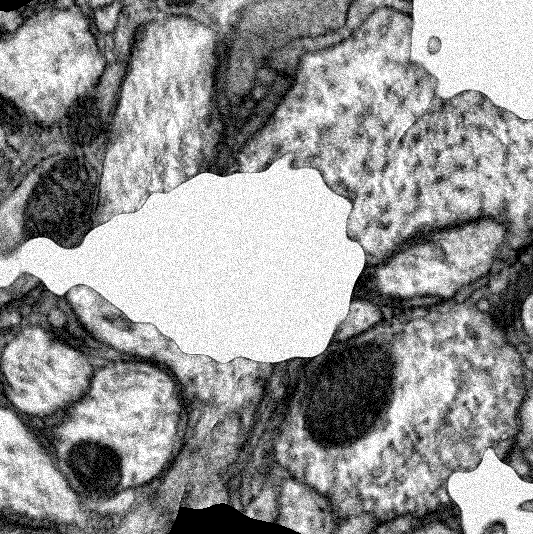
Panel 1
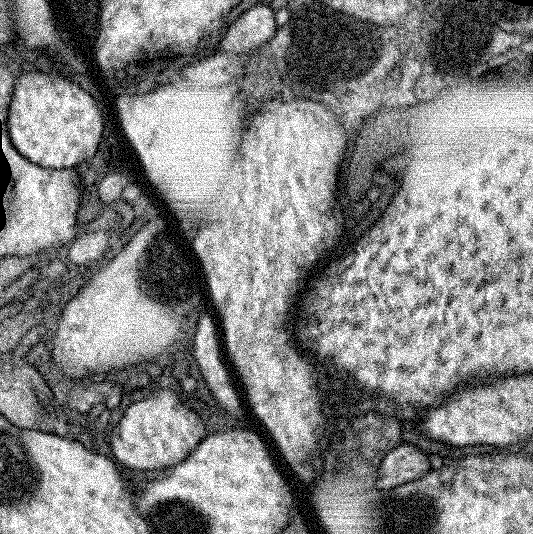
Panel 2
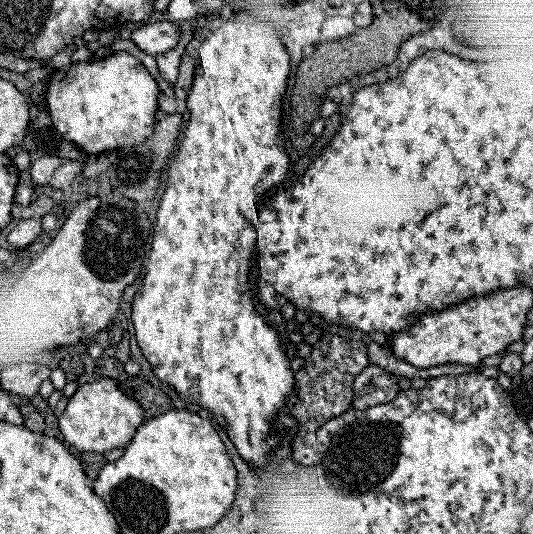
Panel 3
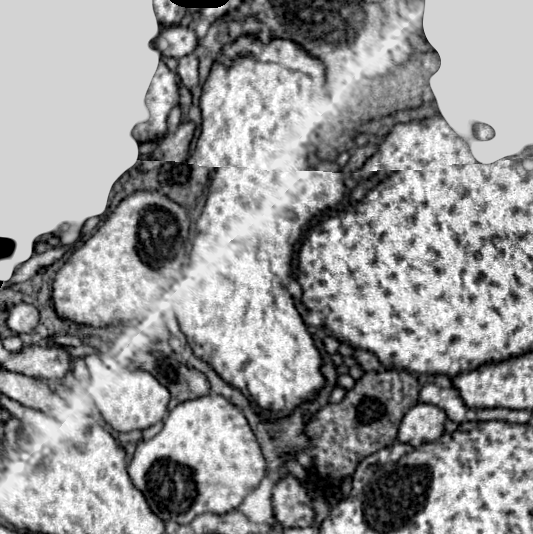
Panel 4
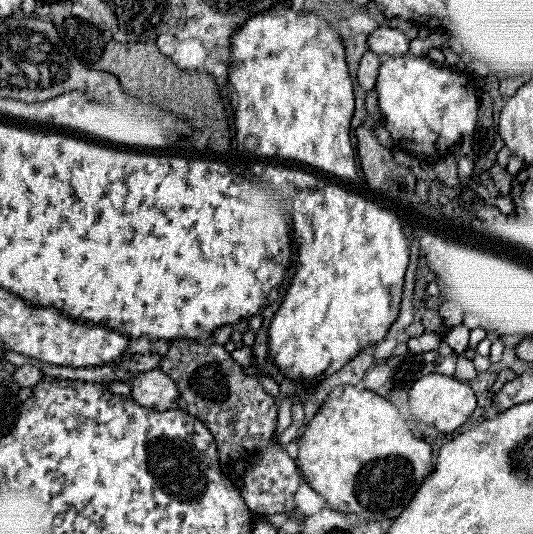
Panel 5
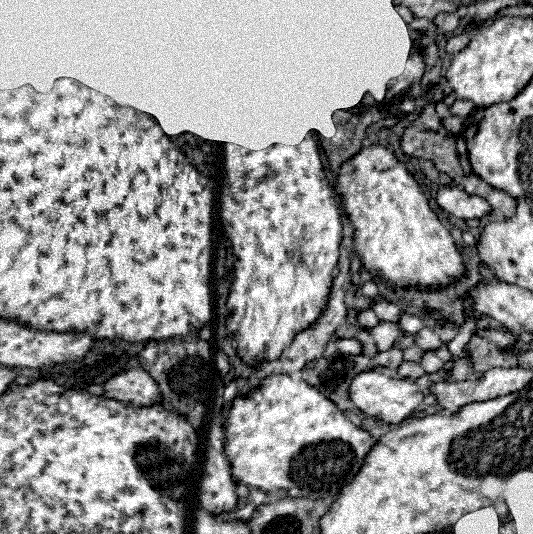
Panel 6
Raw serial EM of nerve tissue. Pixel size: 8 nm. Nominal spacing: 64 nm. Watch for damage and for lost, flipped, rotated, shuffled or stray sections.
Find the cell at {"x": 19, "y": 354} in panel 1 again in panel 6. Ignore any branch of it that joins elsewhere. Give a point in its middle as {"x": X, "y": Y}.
{"x": 386, "y": 397}

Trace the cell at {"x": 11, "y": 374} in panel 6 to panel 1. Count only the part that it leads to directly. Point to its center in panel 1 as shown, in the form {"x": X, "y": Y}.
{"x": 498, "y": 283}

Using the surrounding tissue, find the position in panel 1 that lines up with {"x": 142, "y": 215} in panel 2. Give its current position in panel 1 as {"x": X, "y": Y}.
{"x": 28, "y": 159}

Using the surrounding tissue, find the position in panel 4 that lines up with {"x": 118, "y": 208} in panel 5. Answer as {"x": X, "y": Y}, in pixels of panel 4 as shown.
{"x": 477, "y": 251}

